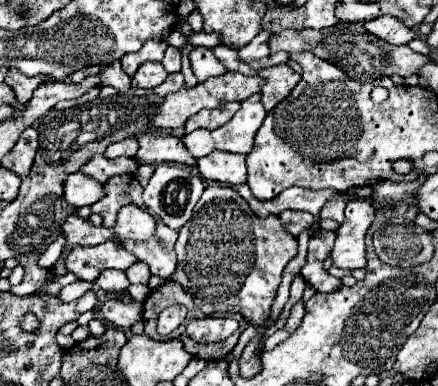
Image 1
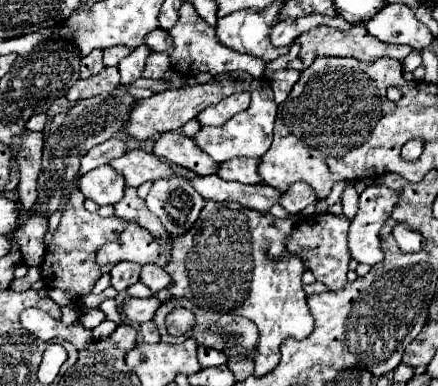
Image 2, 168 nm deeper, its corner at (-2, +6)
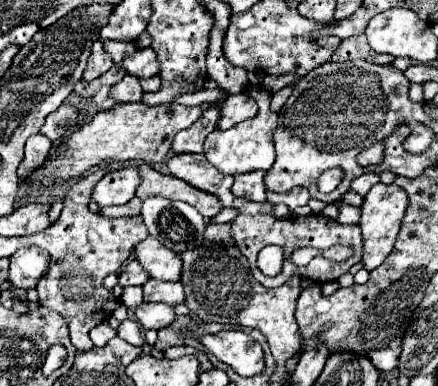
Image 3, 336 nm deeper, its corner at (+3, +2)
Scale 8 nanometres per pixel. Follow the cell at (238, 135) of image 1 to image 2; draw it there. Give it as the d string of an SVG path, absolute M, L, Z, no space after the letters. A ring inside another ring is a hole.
M266 78L254 80L250 94L252 94L252 100L246 110L232 116L226 124L218 126L218 128L200 128L196 132L196 136L192 138L194 144L200 146L214 162L226 162L234 156L260 158L270 148L272 126L274 126L274 118L276 118L276 104L274 104L274 94L272 94L268 80Z

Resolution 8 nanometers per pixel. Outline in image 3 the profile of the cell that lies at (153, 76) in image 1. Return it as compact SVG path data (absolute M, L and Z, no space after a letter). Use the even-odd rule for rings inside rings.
M153 48L137 50L135 54L127 56L121 62L121 66L127 74L137 76L137 78L151 78L151 76L157 76L157 72L159 72L159 60L157 60L157 54Z

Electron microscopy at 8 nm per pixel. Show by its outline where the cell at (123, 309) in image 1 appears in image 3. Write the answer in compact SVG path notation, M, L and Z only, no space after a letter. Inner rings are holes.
M143 302L137 310L135 316L139 320L141 326L145 326L145 330L161 330L165 326L169 326L175 320L175 308L169 304L147 304Z

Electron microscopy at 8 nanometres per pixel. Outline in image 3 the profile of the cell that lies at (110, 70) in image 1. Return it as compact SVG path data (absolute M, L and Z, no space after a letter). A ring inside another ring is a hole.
M105 40L103 42L105 50L113 56L113 62L119 66L119 62L123 62L123 58L127 54L133 54L137 50L135 42L117 42L117 40Z

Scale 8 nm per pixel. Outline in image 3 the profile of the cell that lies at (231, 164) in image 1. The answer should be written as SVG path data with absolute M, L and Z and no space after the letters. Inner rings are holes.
M253 172L253 174L239 174L235 176L233 194L239 198L247 198L253 202L265 202L265 184L263 184L265 172Z

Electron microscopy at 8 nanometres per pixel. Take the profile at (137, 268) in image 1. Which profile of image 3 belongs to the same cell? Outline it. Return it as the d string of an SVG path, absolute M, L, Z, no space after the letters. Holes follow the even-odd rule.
M151 278L143 286L143 292L145 292L145 302L165 302L165 304L185 302L185 292L181 282L157 282Z

